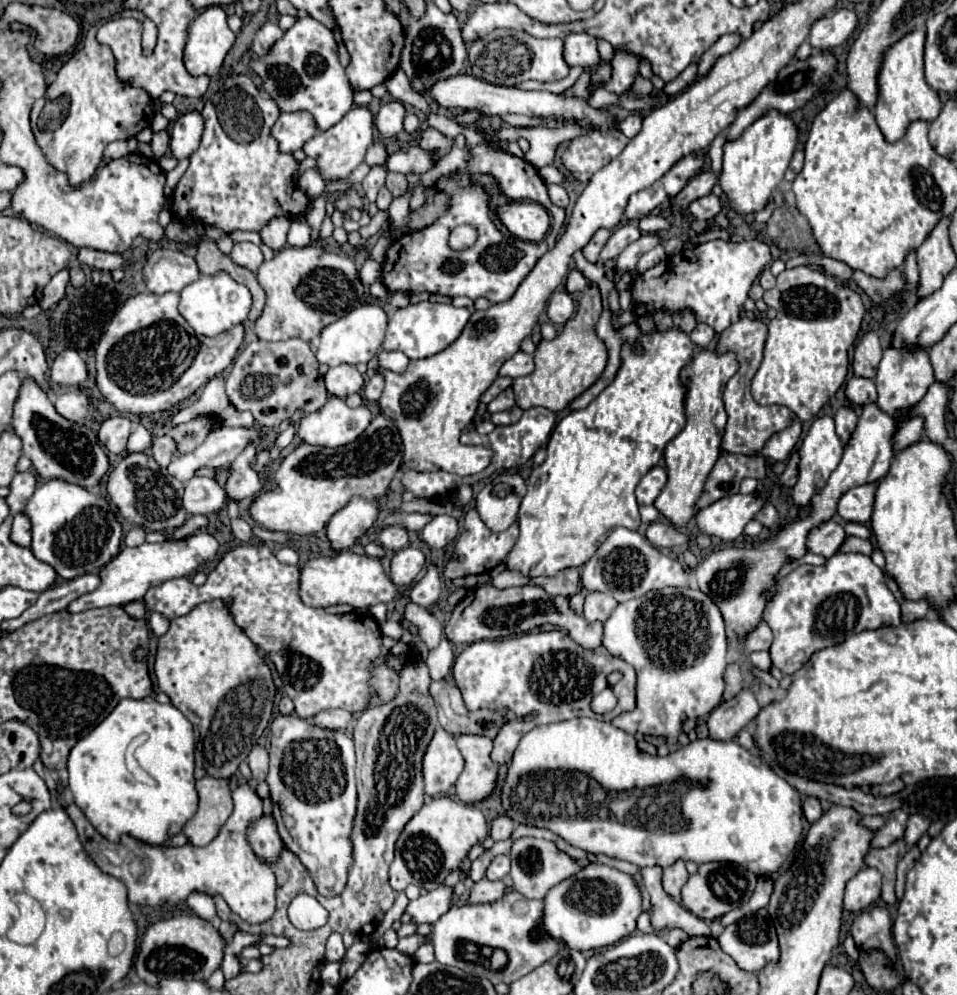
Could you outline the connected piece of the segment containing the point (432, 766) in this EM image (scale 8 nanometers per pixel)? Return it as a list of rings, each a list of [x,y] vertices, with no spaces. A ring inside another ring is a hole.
[[[436,729],[426,755],[424,755],[424,791],[426,795],[446,793],[462,773],[462,755],[456,747],[456,739],[444,731]]]

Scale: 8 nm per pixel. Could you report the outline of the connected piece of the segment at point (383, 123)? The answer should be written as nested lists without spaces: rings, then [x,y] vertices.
[[[390,101],[390,103],[382,105],[380,111],[376,113],[376,119],[374,119],[378,135],[382,139],[396,137],[402,131],[404,115],[406,115],[406,109],[404,109],[404,105],[400,101]]]

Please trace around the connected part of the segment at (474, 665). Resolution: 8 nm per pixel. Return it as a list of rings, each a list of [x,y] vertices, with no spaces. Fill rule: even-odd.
[[[564,631],[522,633],[522,635],[506,637],[506,639],[484,639],[484,641],[472,643],[456,657],[456,661],[454,661],[454,679],[456,679],[456,685],[462,693],[466,709],[470,709],[470,711],[508,709],[516,715],[516,721],[506,721],[506,725],[502,725],[502,729],[498,729],[498,735],[494,739],[492,761],[498,763],[498,765],[508,765],[510,763],[510,757],[514,755],[514,749],[518,747],[518,741],[522,739],[522,735],[526,735],[530,729],[534,729],[534,725],[548,725],[548,723],[566,721],[566,719],[572,719],[572,717],[592,717],[592,719],[600,719],[600,721],[610,721],[616,715],[620,715],[624,711],[632,711],[636,707],[636,695],[634,695],[636,673],[634,673],[634,667],[620,661],[620,659],[616,659],[616,657],[612,657],[604,647],[598,647],[598,649],[592,649],[592,651],[580,647]],[[614,669],[620,669],[624,673],[622,681],[618,681],[614,685],[614,695],[618,699],[618,705],[614,707],[614,711],[610,711],[606,715],[596,715],[590,709],[590,701],[596,693],[600,693],[602,689],[608,687],[606,675]],[[528,713],[538,713],[538,717],[530,723],[520,721],[520,717],[524,717]]]

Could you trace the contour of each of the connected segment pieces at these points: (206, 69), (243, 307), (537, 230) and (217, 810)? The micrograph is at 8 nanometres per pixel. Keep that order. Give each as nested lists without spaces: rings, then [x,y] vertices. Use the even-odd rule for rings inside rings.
[[[220,5],[204,9],[190,25],[184,49],[184,65],[190,75],[214,75],[232,49],[236,35],[228,27],[228,15]]]
[[[220,271],[216,275],[200,275],[198,281],[186,285],[182,289],[180,299],[180,313],[190,323],[190,327],[206,337],[218,337],[218,333],[224,333],[226,329],[232,329],[234,325],[242,323],[252,307],[250,291],[244,285],[238,285],[228,273]]]
[[[502,203],[494,209],[494,213],[508,233],[522,241],[542,241],[550,227],[548,212],[537,203]]]
[[[204,777],[196,781],[196,789],[200,805],[196,815],[186,823],[184,833],[190,837],[192,845],[208,845],[234,809],[232,787],[226,779]]]

